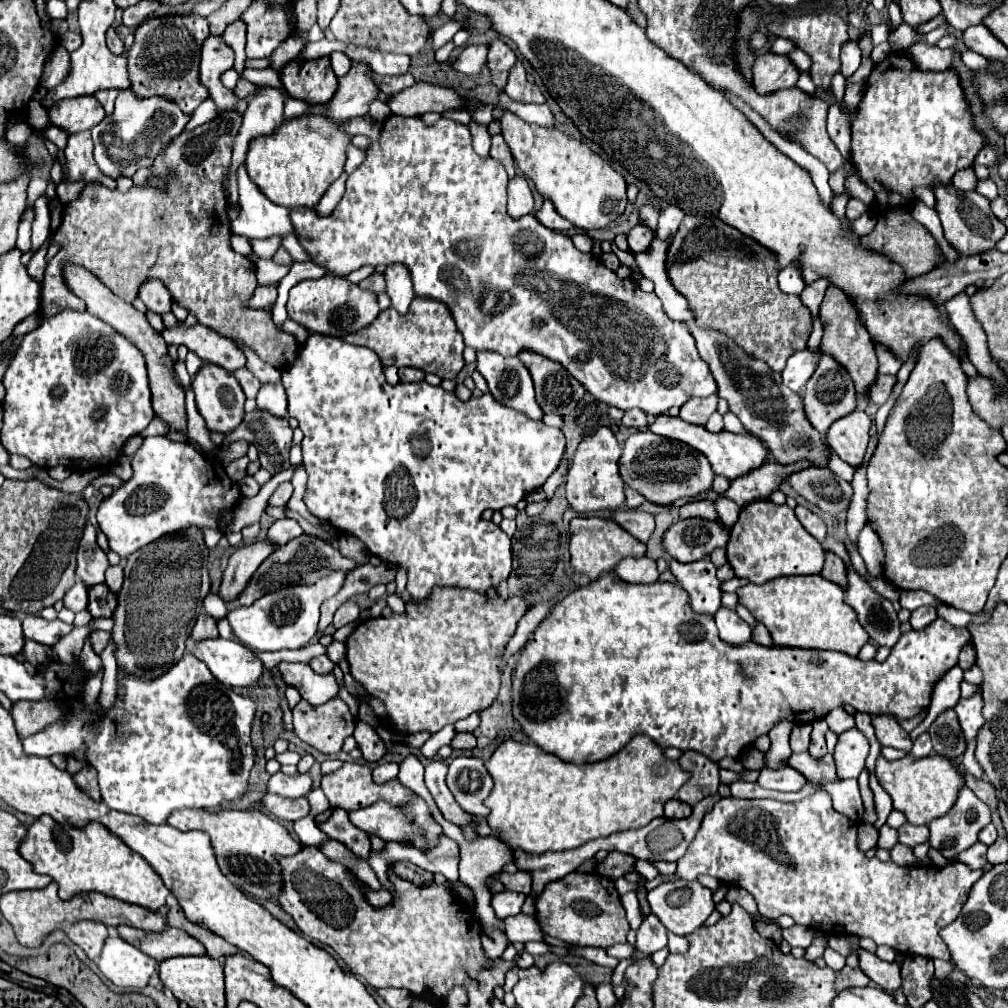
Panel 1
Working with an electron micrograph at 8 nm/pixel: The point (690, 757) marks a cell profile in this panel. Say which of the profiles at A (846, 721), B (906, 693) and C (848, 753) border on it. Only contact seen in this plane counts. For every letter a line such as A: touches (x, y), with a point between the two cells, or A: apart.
A: apart
B: touches (703, 755)
C: apart

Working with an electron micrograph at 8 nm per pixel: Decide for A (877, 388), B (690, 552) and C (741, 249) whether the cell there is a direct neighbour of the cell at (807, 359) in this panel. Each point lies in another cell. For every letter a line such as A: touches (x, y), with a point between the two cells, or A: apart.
A: apart
B: apart
C: touches (792, 355)

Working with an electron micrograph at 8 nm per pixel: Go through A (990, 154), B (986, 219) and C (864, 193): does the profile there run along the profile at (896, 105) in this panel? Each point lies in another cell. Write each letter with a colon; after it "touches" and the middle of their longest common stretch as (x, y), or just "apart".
A: touches (977, 155)
B: touches (941, 183)
C: touches (868, 186)

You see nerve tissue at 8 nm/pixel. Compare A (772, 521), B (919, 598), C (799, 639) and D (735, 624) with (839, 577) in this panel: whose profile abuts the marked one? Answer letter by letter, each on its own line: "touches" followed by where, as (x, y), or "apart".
A: touches (823, 563)
B: apart
C: touches (832, 582)
D: apart

